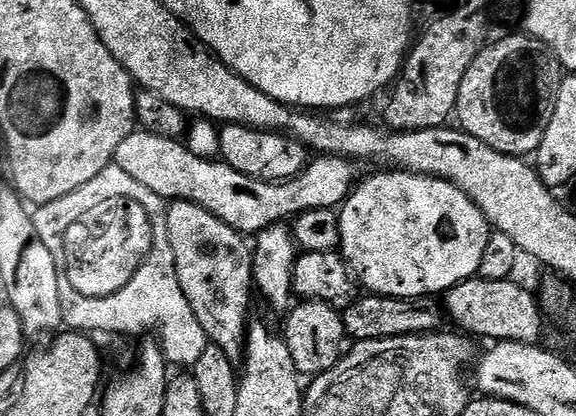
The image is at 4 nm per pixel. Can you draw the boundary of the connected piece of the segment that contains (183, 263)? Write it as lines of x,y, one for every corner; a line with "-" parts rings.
191,201
169,202
166,226
180,287
200,327
204,327
207,342
220,347
234,366
241,366
246,355
250,293
254,284
254,255
247,238
216,219
212,211
204,211
204,207

